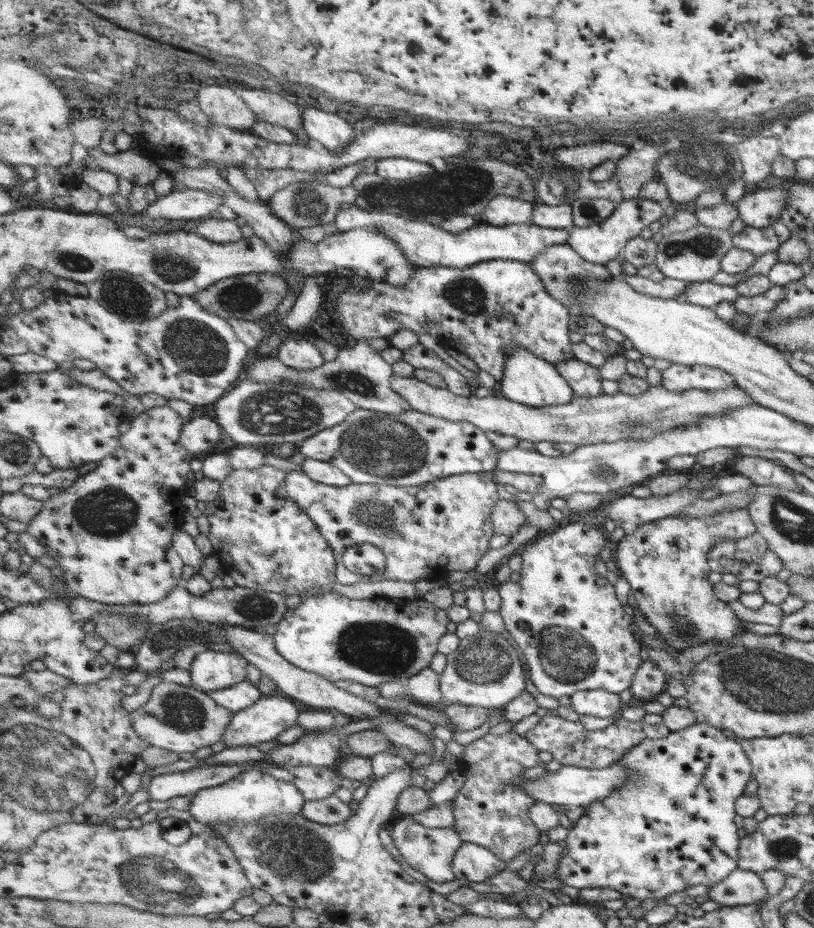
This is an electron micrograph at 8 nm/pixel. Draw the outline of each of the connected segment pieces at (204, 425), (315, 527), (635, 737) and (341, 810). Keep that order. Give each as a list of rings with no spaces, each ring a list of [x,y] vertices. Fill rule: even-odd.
[[[209,416],[187,419],[184,425],[184,446],[197,457],[213,454],[222,442],[223,428]]]
[[[262,466],[258,470],[250,469],[235,469],[230,476],[222,483],[222,492],[220,496],[214,501],[207,503],[208,508],[204,511],[204,515],[208,517],[211,523],[211,533],[209,537],[215,546],[215,554],[219,557],[222,564],[222,569],[226,574],[234,577],[237,585],[248,587],[256,590],[265,590],[270,592],[277,592],[284,597],[294,596],[294,594],[302,595],[306,590],[315,590],[318,588],[326,588],[326,586],[336,587],[339,582],[339,561],[337,560],[335,549],[332,548],[328,538],[324,536],[319,525],[314,521],[296,502],[292,497],[286,497],[281,491],[287,486],[288,473],[284,470],[279,470],[274,466]]]
[[[546,715],[539,724],[531,729],[526,737],[540,751],[549,752],[563,767],[579,767],[584,769],[609,768],[625,758],[633,749],[644,743],[649,737],[644,731],[643,722],[635,722],[622,718],[603,730],[588,730],[579,721],[570,722],[562,716]]]
[[[330,796],[322,800],[309,800],[302,812],[308,818],[320,824],[342,824],[354,815],[350,803],[346,804],[338,796]]]

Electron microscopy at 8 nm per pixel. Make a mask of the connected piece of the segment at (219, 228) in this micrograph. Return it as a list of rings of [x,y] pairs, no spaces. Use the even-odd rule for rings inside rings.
[[[210,217],[198,222],[197,234],[216,243],[238,243],[244,239],[242,224],[243,222],[236,217],[232,220]]]

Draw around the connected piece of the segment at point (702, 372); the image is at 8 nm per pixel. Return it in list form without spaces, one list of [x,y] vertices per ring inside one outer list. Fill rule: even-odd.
[[[674,363],[662,373],[662,385],[672,392],[686,392],[686,390],[718,392],[718,390],[735,386],[734,378],[728,372],[708,366],[687,366]]]

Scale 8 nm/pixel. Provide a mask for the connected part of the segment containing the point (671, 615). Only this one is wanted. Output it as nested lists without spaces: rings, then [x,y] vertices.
[[[744,509],[715,513],[696,519],[678,519],[674,516],[638,526],[633,534],[625,536],[614,547],[614,558],[620,573],[629,581],[640,611],[648,622],[660,632],[658,636],[666,640],[668,646],[672,646],[682,653],[690,646],[700,646],[701,642],[710,642],[710,640],[712,642],[716,640],[719,645],[726,644],[734,636],[739,636],[747,630],[742,619],[738,619],[732,611],[730,604],[712,594],[712,586],[706,580],[706,576],[710,574],[707,556],[716,541],[720,541],[724,537],[740,539],[752,535],[754,531],[755,524],[751,520],[750,514],[746,513]]]

